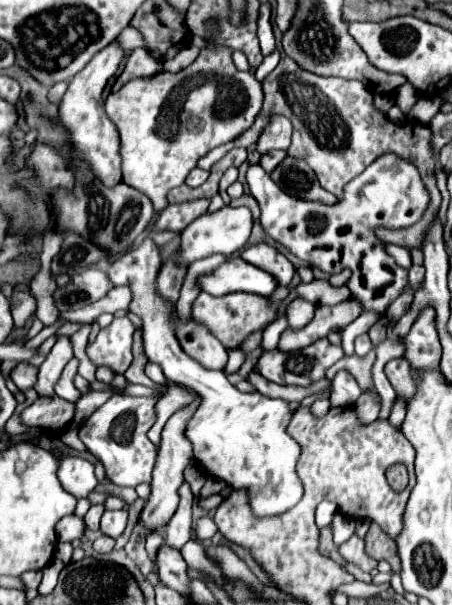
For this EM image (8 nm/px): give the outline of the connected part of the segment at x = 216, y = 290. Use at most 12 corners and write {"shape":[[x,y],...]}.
{"shape":[[242,258],[198,278],[200,292],[270,296],[276,280]]}

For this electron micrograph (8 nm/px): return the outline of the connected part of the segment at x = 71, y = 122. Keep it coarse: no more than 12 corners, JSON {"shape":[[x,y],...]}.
{"shape":[[100,50],[60,102],[74,154],[106,184],[122,182],[120,136],[104,86],[124,60]]}

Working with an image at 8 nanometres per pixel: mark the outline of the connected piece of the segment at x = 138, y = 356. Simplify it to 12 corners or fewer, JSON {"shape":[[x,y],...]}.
{"shape":[[140,328],[134,330],[134,360],[124,372],[132,384],[156,386],[146,374]]}

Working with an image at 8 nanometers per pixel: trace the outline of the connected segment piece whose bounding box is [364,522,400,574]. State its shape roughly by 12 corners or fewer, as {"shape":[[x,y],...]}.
{"shape":[[372,522],[364,536],[366,552],[386,560],[400,574],[396,544]]}

